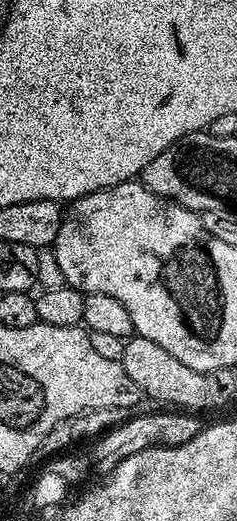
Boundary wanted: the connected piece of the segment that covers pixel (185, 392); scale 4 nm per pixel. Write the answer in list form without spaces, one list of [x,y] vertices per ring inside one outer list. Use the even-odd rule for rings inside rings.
[[[130,337],[123,348],[121,361],[123,372],[131,376],[133,383],[146,399],[153,402],[162,402],[162,407],[176,408],[184,412],[201,412],[209,406],[207,400],[207,380],[204,374],[195,372],[195,368],[187,368],[176,356],[171,356],[159,344],[154,344],[146,338]]]

